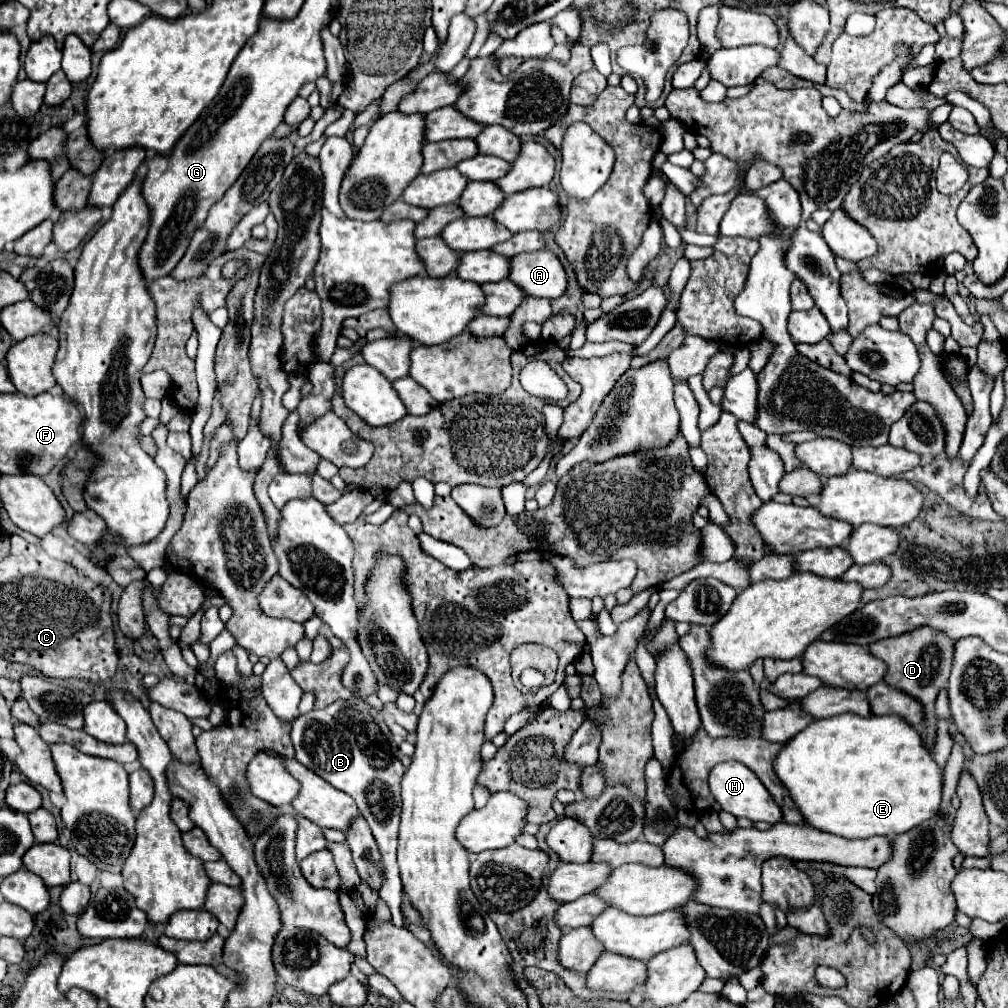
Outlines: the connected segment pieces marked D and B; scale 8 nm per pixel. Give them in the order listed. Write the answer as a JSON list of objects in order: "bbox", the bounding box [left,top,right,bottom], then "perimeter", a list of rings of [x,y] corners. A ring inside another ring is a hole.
[{"bbox":[869,626,953,748],"perimeter":[[[921,626],[919,630],[913,630],[911,634],[903,634],[899,638],[887,638],[883,642],[875,642],[869,646],[871,654],[881,658],[887,664],[885,682],[891,688],[897,688],[909,696],[913,696],[921,706],[927,722],[927,736],[923,738],[925,746],[931,748],[937,734],[937,718],[935,718],[935,698],[937,692],[947,686],[947,678],[951,672],[951,654],[953,654],[953,640],[945,634],[939,634],[935,630],[929,630],[927,626]]]},{"bbox":[291,698,403,926],"perimeter":[[[359,698],[337,700],[331,706],[327,706],[325,710],[313,710],[311,714],[299,716],[293,722],[291,742],[295,746],[295,758],[303,766],[307,766],[315,774],[319,774],[331,786],[347,792],[357,802],[357,808],[359,808],[361,816],[365,818],[365,822],[369,824],[371,834],[373,834],[373,838],[379,846],[381,858],[383,858],[383,884],[381,884],[379,896],[389,904],[393,920],[397,922],[397,926],[401,926],[399,904],[401,904],[401,888],[403,886],[401,886],[401,878],[399,878],[395,850],[397,850],[397,828],[399,828],[399,814],[401,814],[401,786],[399,784],[401,784],[401,778],[403,778],[403,766],[401,766],[401,760],[399,760],[399,746],[393,740],[393,734],[389,732],[387,724],[383,722],[383,716]],[[309,730],[317,732],[317,736],[309,736]]]}]

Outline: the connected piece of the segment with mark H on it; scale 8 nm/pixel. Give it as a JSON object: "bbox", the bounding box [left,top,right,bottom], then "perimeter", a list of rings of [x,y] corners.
{"bbox":[707,760,781,824],"perimeter":[[[729,760],[729,762],[721,762],[721,764],[713,766],[707,782],[709,782],[709,790],[711,790],[713,798],[721,804],[721,808],[725,812],[733,814],[735,818],[749,818],[753,822],[765,820],[765,822],[771,822],[771,824],[781,820],[781,810],[779,810],[779,806],[775,806],[775,800],[771,798],[771,794],[767,794],[767,788],[741,762]]]}

